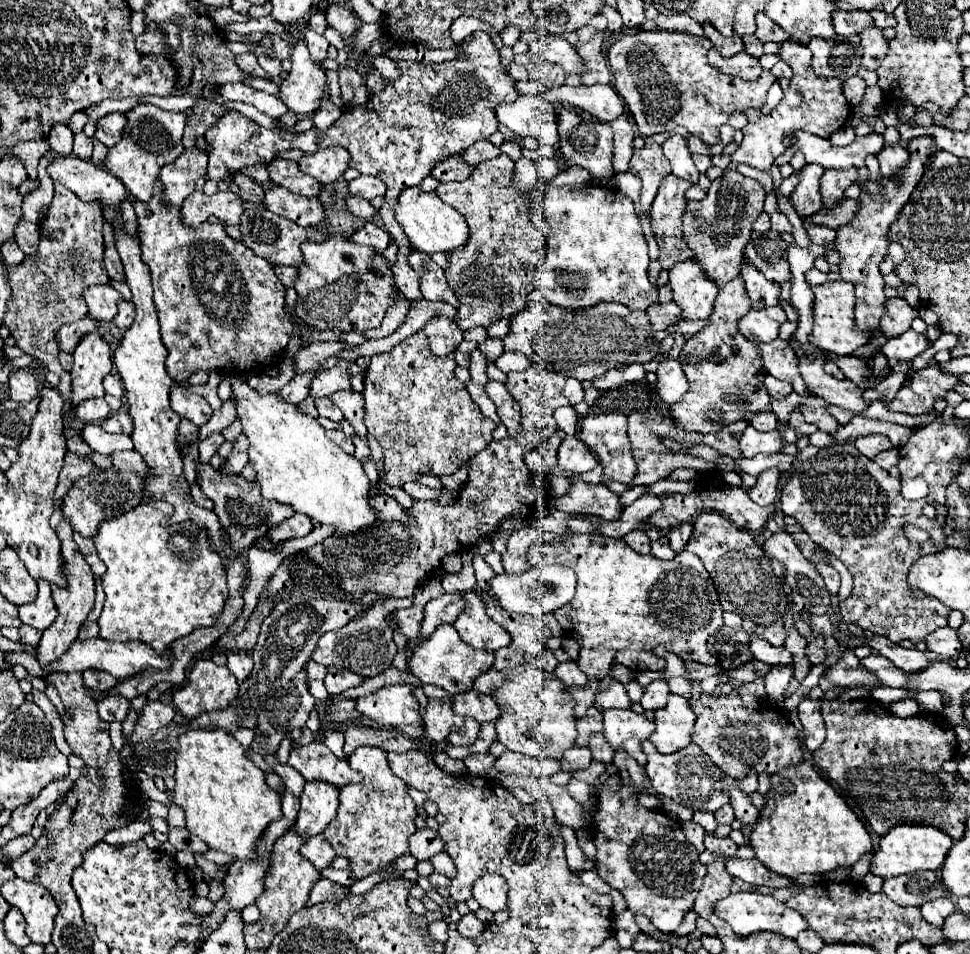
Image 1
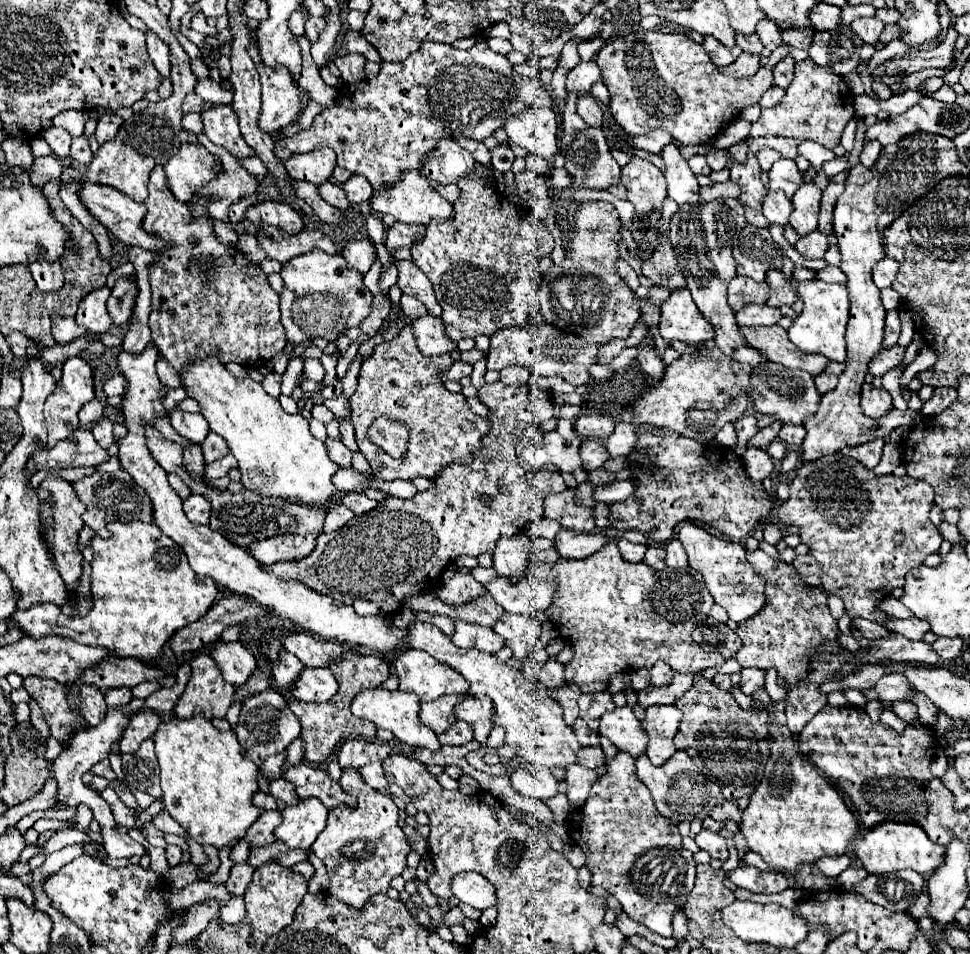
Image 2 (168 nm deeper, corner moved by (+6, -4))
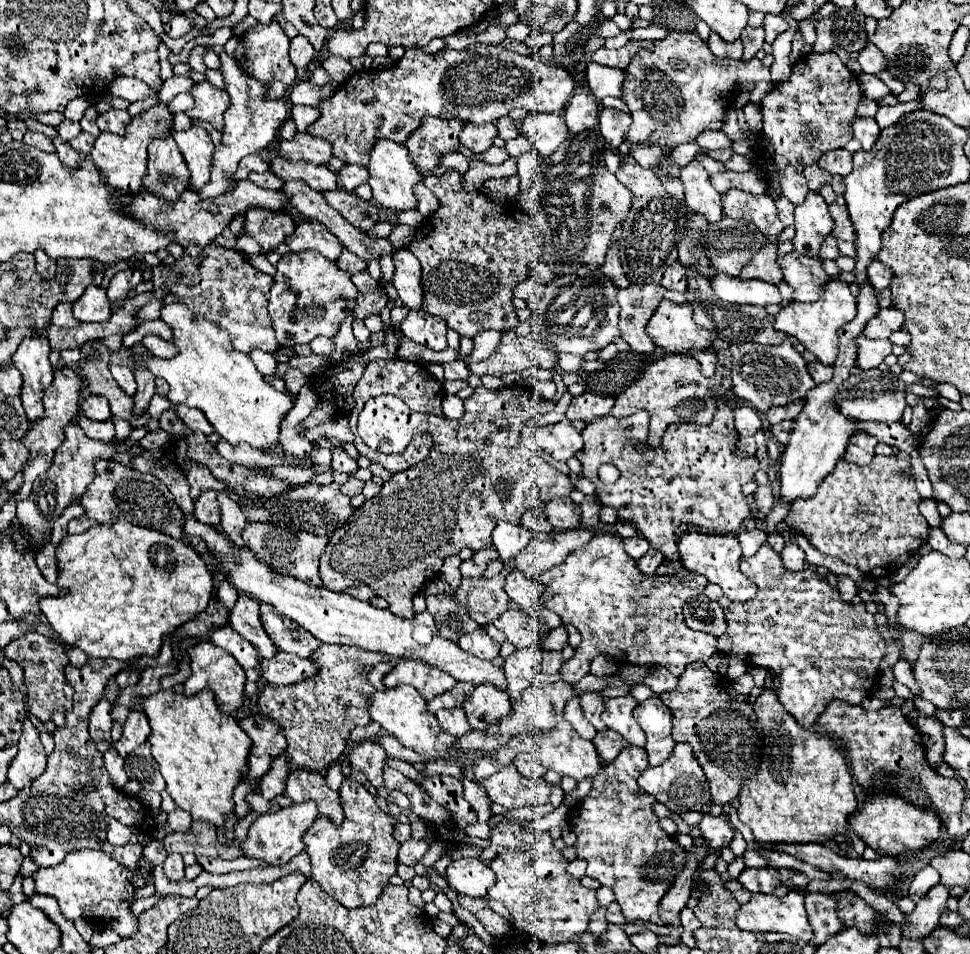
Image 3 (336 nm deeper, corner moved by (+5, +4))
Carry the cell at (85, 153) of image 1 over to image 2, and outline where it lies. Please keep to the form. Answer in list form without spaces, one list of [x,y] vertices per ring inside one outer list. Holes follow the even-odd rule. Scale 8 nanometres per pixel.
[[[84,136],[72,138],[72,148],[70,148],[70,158],[82,166],[88,166],[92,160],[92,152],[88,146],[88,140]]]

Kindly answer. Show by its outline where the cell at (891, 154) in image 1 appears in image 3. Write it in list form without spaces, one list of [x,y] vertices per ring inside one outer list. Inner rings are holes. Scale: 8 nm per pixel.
[[[855,116],[855,120],[851,120],[851,132],[853,132],[853,138],[857,138],[863,144],[863,150],[871,150],[881,128],[877,126],[875,118]]]

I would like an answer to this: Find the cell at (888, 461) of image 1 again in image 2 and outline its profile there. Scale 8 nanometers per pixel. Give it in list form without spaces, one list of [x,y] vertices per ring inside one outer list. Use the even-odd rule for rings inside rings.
[[[886,442],[884,446],[884,454],[882,454],[882,460],[878,462],[878,466],[874,468],[876,474],[888,474],[892,472],[898,464],[902,464],[902,448],[898,444],[892,444],[892,442]]]

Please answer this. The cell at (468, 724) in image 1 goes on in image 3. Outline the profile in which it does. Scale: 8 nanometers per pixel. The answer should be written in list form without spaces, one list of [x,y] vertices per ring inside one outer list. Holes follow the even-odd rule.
[[[463,708],[439,710],[435,716],[437,716],[441,728],[443,728],[445,732],[451,732],[451,734],[457,736],[457,738],[471,732],[471,726],[469,726],[469,722],[467,722],[467,716],[465,716]]]

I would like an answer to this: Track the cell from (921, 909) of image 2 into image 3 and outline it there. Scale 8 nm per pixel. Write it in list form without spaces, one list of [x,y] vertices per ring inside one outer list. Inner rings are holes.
[[[925,866],[923,870],[919,870],[909,886],[909,898],[913,902],[919,902],[935,884],[939,884],[939,872],[931,866]]]

